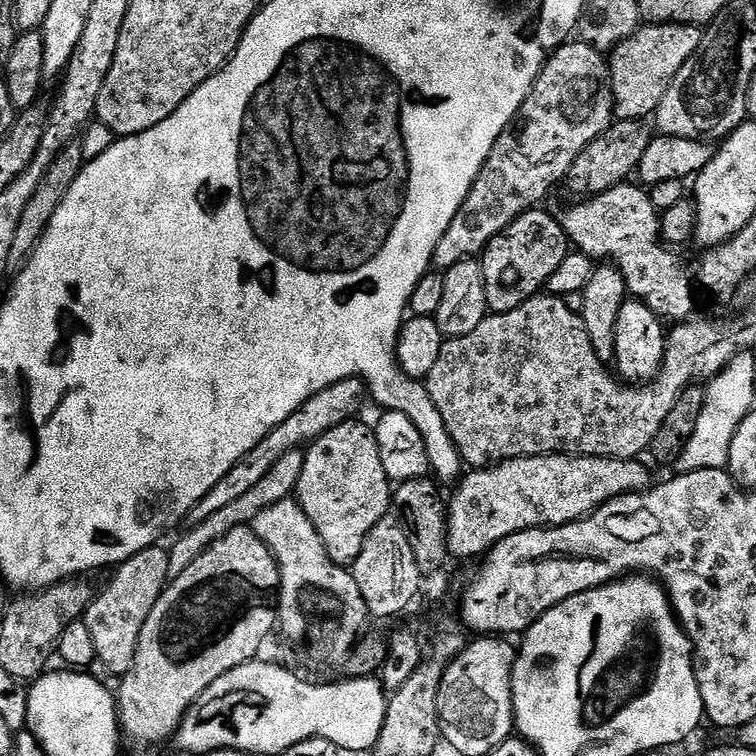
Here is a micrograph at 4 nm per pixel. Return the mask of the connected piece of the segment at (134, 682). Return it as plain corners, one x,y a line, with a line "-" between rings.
248,526
230,530
222,538
218,538
218,542
214,542
210,547
205,548
202,554
198,554
198,558
194,558
194,562
190,562
190,566
186,566
186,570
182,570
182,574
171,577
168,581
168,587
164,589
158,602
154,602
154,606
150,610
150,618
146,618
146,626
142,626
142,634
138,638
138,650
134,654
134,666
119,681
118,719
123,739
125,741
133,740
140,748
152,748
155,744
166,743
167,740
169,743
175,737
176,731
180,729
180,721
184,719
190,706
211,684
218,682
218,678
222,678
222,674
230,674
230,670
257,659
261,655
260,647
267,642
272,628
274,632
278,624
277,589
279,586
280,567
276,565
272,551
264,545
262,538
254,535
251,527

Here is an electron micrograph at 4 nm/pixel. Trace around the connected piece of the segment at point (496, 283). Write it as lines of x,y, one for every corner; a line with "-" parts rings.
523,212
502,234
488,243
482,253
486,302
493,313
514,310
547,285
550,274
570,254
570,241
559,219
548,212

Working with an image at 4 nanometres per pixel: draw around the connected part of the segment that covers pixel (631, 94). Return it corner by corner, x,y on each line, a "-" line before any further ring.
648,24
613,48
608,58
608,78
615,119
627,122
651,117
678,70
695,56
702,41
704,32
694,24

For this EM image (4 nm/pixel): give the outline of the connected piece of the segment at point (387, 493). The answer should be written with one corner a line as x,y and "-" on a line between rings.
353,418
334,426
334,430
322,434
307,445
304,452
302,478
298,478
294,496
300,501
306,518
314,522
314,530
318,530
333,562
351,566
355,564
358,554
362,554
362,546
370,530
378,526
383,516
389,515
393,491
393,481
388,479
386,470
382,467
382,454
378,454
375,431
369,425
367,428
360,418

